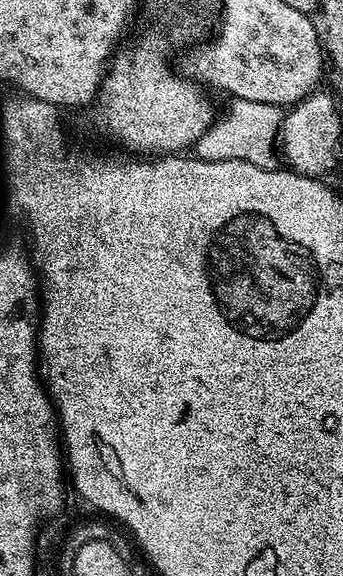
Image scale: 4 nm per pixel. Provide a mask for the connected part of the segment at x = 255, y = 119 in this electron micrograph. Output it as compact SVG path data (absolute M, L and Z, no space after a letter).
M233 100L224 114L217 116L207 131L194 144L195 156L201 161L242 159L254 167L275 169L278 165L278 138L282 120L281 106L270 103Z

